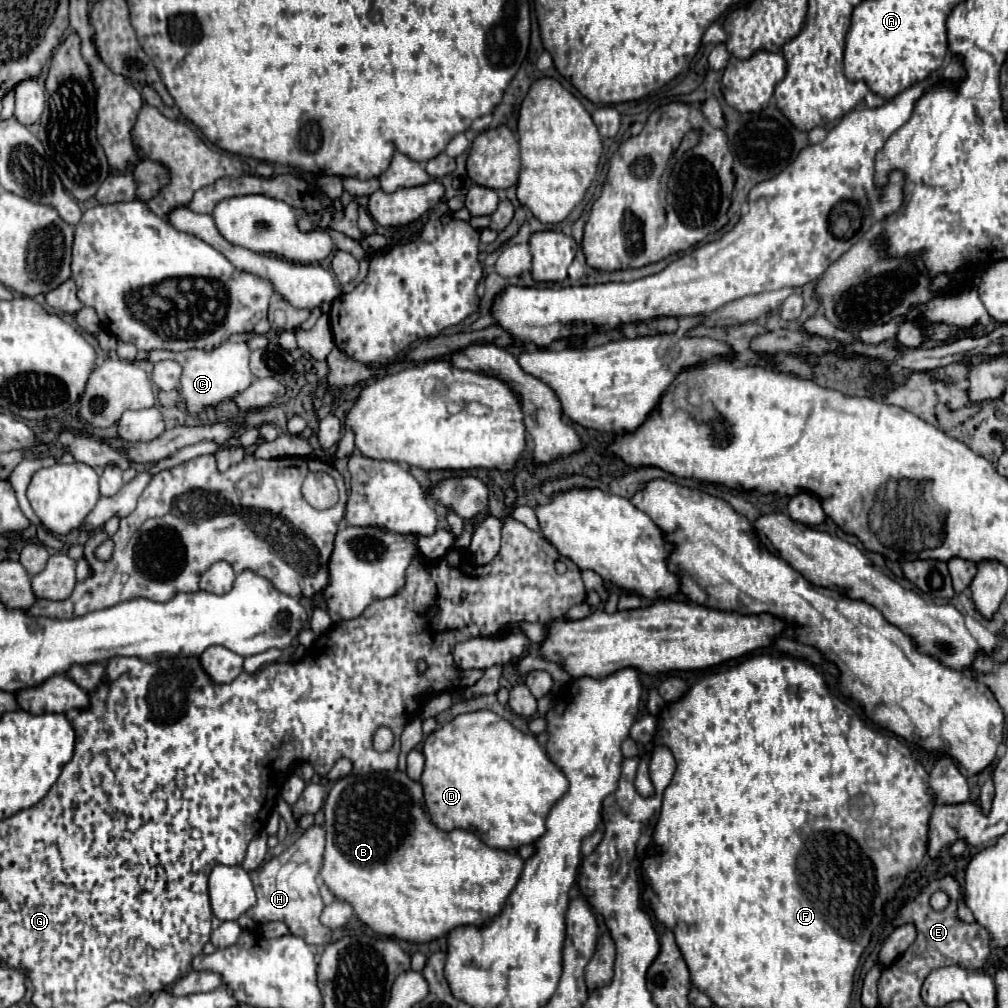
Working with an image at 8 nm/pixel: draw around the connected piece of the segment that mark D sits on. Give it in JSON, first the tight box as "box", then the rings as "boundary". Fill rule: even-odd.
{"box":[421,711,569,851],"boundary":[[[475,711],[457,715],[427,735],[423,743],[425,769],[421,785],[431,821],[443,829],[471,829],[487,847],[511,851],[521,845],[535,843],[545,833],[545,817],[553,803],[569,789],[567,777],[549,761],[541,745],[531,733],[515,729],[507,719],[493,711]]]}

